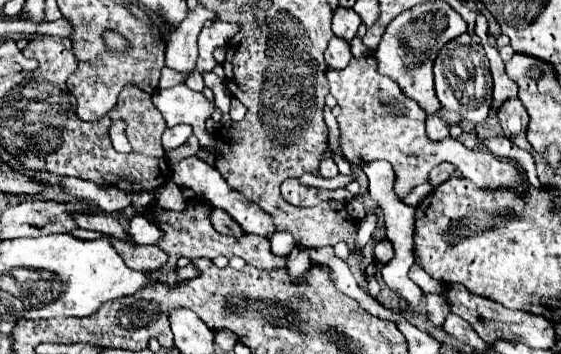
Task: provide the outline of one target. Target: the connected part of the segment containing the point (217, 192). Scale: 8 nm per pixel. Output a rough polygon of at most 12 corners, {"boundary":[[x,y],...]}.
{"boundary":[[196,158],[172,164],[170,180],[222,208],[246,234],[270,238],[274,220]]}

